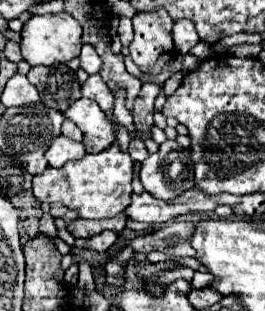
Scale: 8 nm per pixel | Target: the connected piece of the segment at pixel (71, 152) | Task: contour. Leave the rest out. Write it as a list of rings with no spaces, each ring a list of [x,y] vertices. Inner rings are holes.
[[[64,135],[56,137],[54,143],[50,145],[50,149],[46,151],[46,159],[54,169],[64,167],[68,161],[78,161],[86,157],[86,149],[82,143],[76,143]]]

